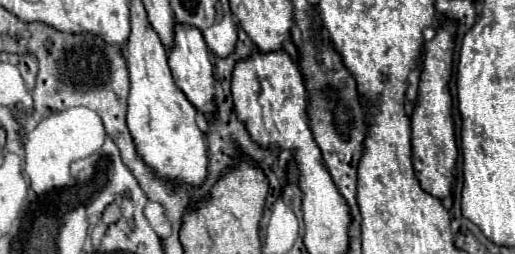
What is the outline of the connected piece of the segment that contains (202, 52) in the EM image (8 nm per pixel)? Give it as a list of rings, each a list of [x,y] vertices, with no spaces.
[[[175,26],[175,46],[169,52],[169,68],[173,72],[175,84],[179,90],[187,96],[187,100],[205,116],[215,118],[217,106],[215,106],[215,74],[213,64],[209,58],[207,44],[203,42],[203,36],[199,30],[183,30],[183,26]]]

